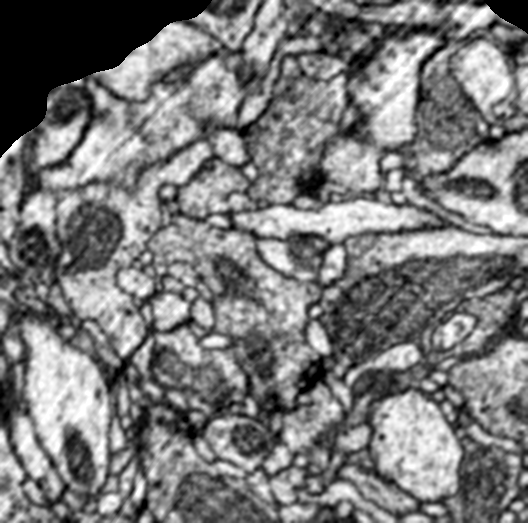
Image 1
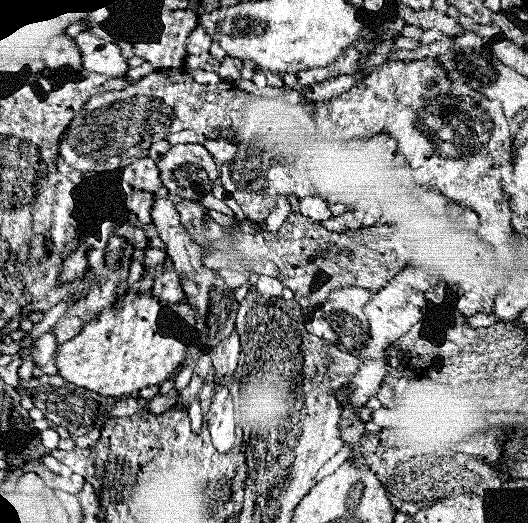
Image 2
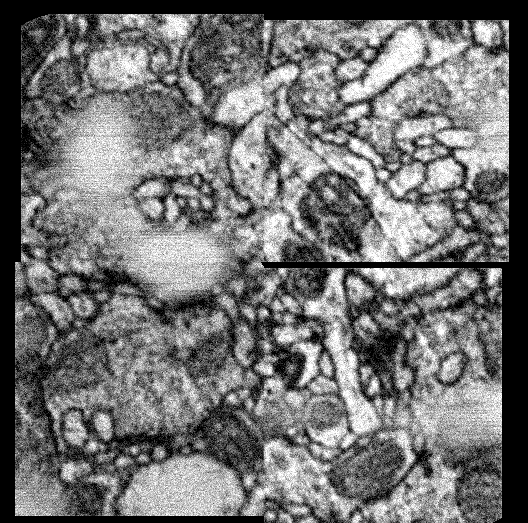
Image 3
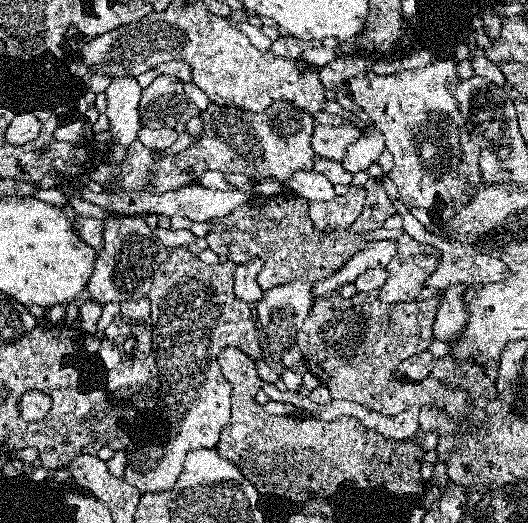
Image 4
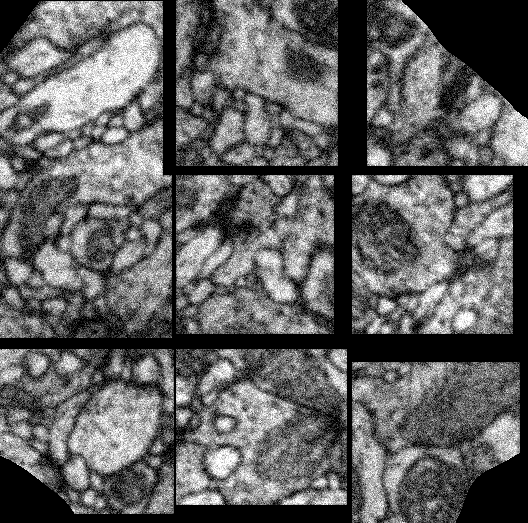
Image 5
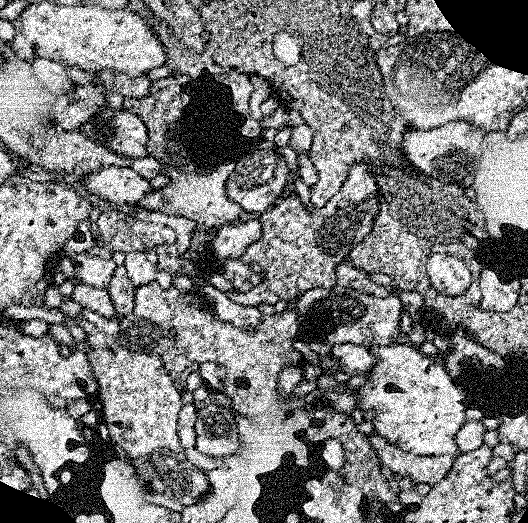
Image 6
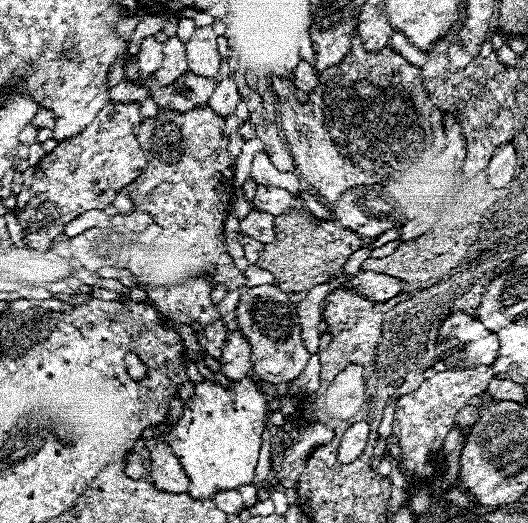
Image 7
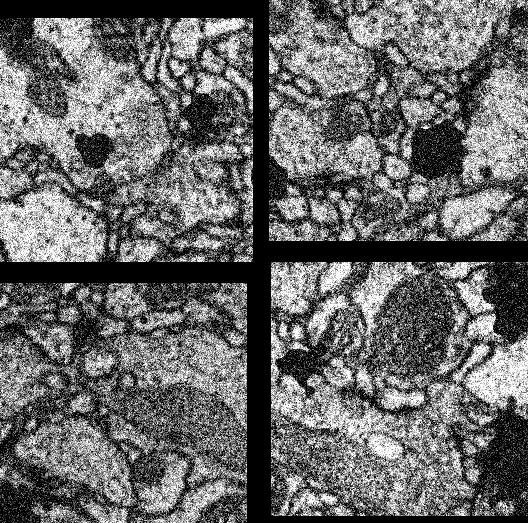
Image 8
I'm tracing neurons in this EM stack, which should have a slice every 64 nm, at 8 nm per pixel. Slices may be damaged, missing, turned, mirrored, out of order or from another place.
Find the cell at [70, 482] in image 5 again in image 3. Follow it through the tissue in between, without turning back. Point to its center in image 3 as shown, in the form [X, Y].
[259, 496]

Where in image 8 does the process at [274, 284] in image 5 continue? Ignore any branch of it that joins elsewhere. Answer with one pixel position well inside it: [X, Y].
[324, 213]

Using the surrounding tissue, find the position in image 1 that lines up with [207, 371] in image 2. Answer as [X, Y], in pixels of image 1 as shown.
[421, 369]

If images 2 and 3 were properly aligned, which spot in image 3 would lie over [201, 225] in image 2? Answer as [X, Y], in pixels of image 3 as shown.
[317, 365]

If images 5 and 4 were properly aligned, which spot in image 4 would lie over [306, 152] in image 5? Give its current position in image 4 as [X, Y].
[368, 216]

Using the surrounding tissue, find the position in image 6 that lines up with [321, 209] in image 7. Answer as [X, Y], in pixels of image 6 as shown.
[243, 217]

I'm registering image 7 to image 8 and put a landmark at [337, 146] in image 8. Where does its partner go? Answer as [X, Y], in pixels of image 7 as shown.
[196, 157]

